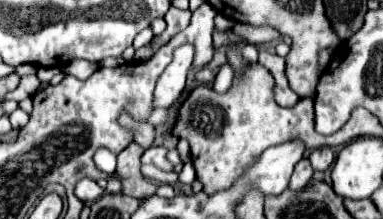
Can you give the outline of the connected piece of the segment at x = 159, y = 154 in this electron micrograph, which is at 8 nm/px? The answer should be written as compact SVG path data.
M150 147L142 155L142 163L152 163L164 171L172 171L172 165L166 159L166 153L168 153L166 147Z

